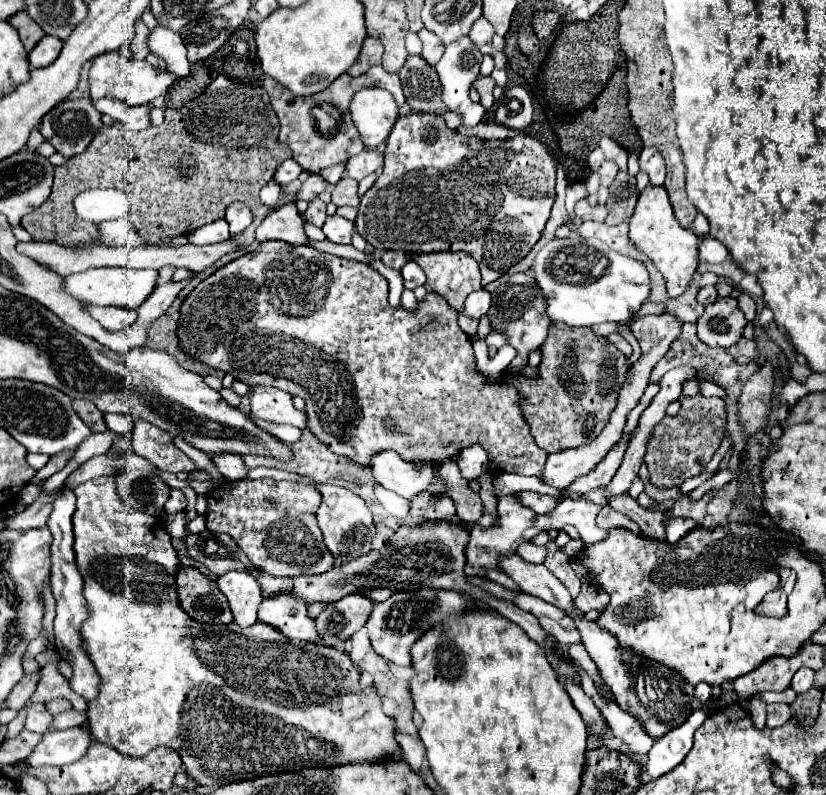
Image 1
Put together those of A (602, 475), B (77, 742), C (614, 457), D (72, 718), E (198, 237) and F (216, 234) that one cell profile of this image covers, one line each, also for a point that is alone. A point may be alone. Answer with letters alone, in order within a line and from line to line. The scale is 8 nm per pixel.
A C
B
D
E F

